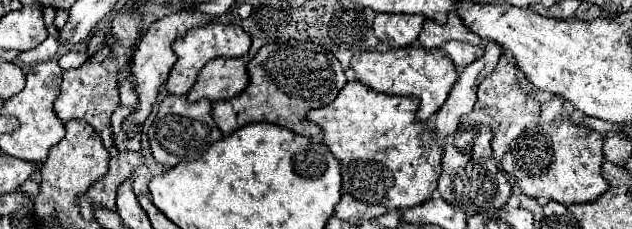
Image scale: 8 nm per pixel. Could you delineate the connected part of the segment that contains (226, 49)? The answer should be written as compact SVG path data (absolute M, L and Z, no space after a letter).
M211 22L207 26L197 26L197 28L189 28L185 36L179 36L175 40L175 54L177 54L177 62L175 66L171 68L171 74L165 82L165 88L169 94L187 94L191 90L191 86L195 84L197 80L197 74L201 72L201 68L213 60L213 58L219 58L219 56L245 56L249 52L249 46L251 46L251 36L241 28L241 26L235 26L235 24L217 24L217 22Z

